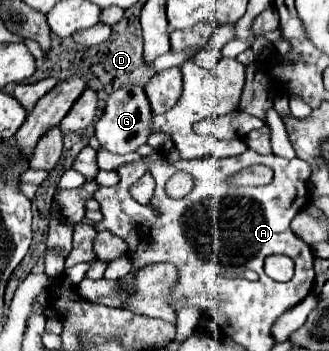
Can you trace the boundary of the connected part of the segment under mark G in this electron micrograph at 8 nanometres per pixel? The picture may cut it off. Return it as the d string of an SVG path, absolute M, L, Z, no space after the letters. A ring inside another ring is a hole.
M125 86L109 94L107 106L103 116L95 124L95 136L103 148L115 154L135 152L141 144L147 142L151 134L151 108L147 106L147 96L143 94L141 86Z

